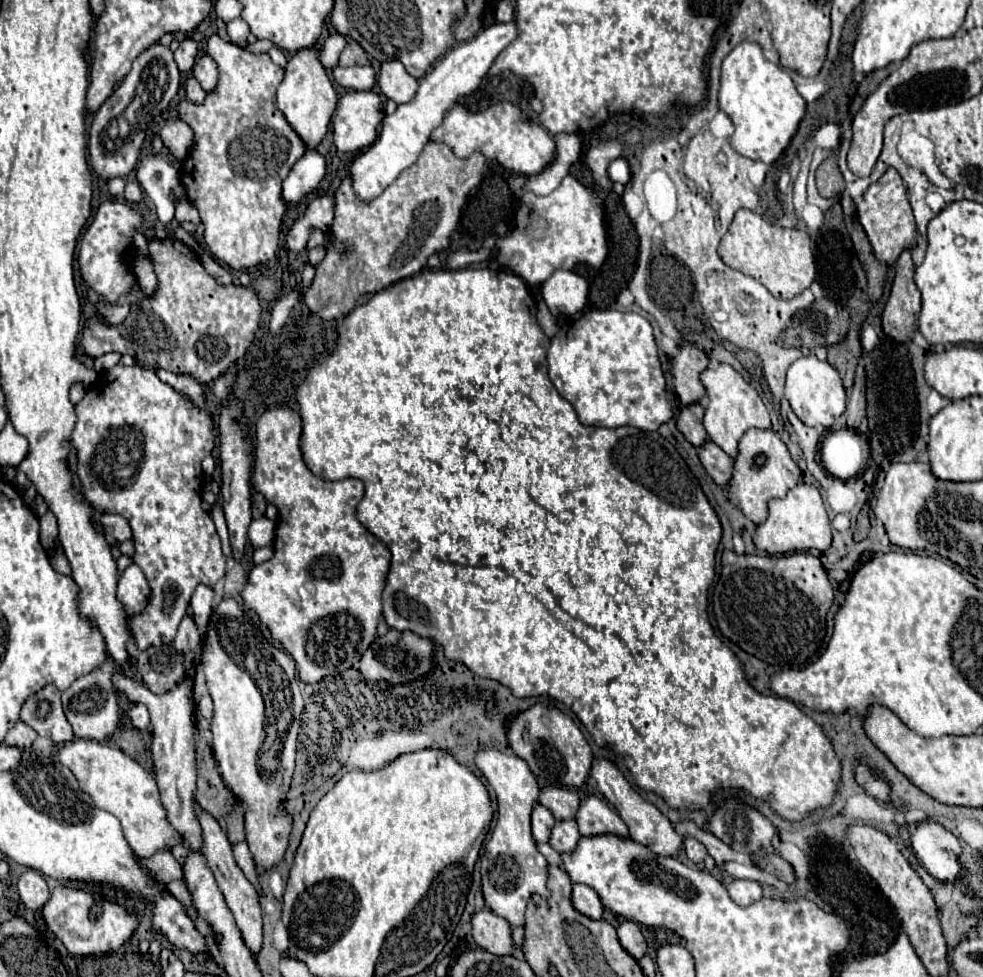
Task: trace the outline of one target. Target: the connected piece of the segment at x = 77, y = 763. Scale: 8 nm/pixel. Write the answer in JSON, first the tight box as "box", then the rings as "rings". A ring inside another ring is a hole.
{"box":[56,740,182,858],"rings":[[[72,740],[68,744],[58,744],[56,760],[72,770],[80,788],[94,798],[98,808],[114,814],[122,822],[124,836],[128,844],[132,844],[136,856],[150,858],[156,850],[170,850],[174,844],[182,842],[180,832],[166,818],[166,808],[160,802],[160,790],[154,776],[122,750],[96,740]]]}

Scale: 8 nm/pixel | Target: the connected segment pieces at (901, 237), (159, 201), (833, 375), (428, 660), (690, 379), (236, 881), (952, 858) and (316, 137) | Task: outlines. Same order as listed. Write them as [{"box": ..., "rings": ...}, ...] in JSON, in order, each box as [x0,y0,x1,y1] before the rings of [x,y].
[{"box":[858,168,918,264],"rings":[[[888,168],[878,182],[868,186],[868,190],[864,192],[864,200],[858,204],[858,220],[868,234],[874,256],[882,264],[894,264],[902,250],[916,246],[918,232],[916,232],[912,208],[906,198],[906,188],[902,184],[902,178],[894,168]]]},{"box":[136,154,178,224],"rings":[[[162,154],[146,156],[136,172],[144,192],[154,202],[158,220],[162,224],[170,224],[174,220],[174,204],[170,200],[170,192],[178,184],[178,172],[172,162]]]},{"box":[786,354,846,428],"rings":[[[814,354],[802,356],[790,364],[786,374],[786,398],[796,416],[812,428],[830,428],[846,408],[846,390],[838,370],[830,362],[818,360]]]},{"box":[360,630,434,684],"rings":[[[388,630],[388,634],[378,636],[370,644],[370,648],[362,654],[360,672],[364,674],[366,680],[388,680],[392,684],[412,682],[418,676],[426,676],[432,670],[432,652],[434,652],[432,640],[424,640],[412,632]]]},{"box":[672,342,708,406],"rings":[[[684,342],[680,346],[678,356],[672,358],[672,374],[674,374],[674,390],[682,402],[682,406],[690,406],[700,402],[706,396],[706,388],[700,380],[700,374],[708,368],[708,356],[696,348],[694,344]]]},{"box":[196,806,262,954],"rings":[[[196,806],[196,818],[200,822],[200,828],[202,828],[202,856],[206,858],[206,864],[210,866],[216,882],[218,882],[218,888],[220,892],[224,894],[226,898],[226,904],[228,908],[232,910],[234,914],[234,920],[242,932],[242,938],[244,938],[244,944],[250,948],[252,954],[256,954],[260,950],[260,944],[262,944],[262,918],[260,918],[260,902],[258,902],[258,894],[254,890],[254,886],[246,880],[246,876],[242,874],[242,870],[236,866],[234,862],[234,856],[232,856],[232,846],[228,842],[228,836],[226,832],[220,828],[218,820],[208,814],[206,810],[198,808]]]},{"box":[912,824,960,882],"rings":[[[924,824],[912,834],[912,846],[932,878],[954,882],[960,872],[960,842],[954,834],[940,824]]]},{"box":[278,48,338,148],"rings":[[[304,48],[304,50],[296,52],[296,56],[292,56],[288,60],[286,76],[284,76],[282,84],[278,86],[278,108],[284,114],[284,118],[288,120],[288,124],[294,128],[294,132],[302,138],[306,148],[316,148],[324,140],[330,118],[336,108],[336,102],[338,102],[338,98],[336,98],[334,86],[328,78],[328,72],[324,70],[324,66],[318,60],[318,50]]]}]

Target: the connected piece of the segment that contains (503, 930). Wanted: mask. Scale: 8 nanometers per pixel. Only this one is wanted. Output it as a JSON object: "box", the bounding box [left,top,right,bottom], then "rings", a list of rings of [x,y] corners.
{"box":[472,908,516,956],"rings":[[[488,908],[472,916],[472,936],[480,948],[496,956],[516,954],[512,926],[504,918],[492,914]]]}

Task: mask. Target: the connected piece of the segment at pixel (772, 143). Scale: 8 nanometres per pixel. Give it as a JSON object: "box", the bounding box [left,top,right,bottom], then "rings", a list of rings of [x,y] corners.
{"box":[720,42,806,164],"rings":[[[740,42],[722,62],[720,110],[728,114],[736,128],[730,138],[732,148],[750,160],[772,164],[796,132],[806,102],[796,92],[790,74],[762,56],[760,44]]]}

